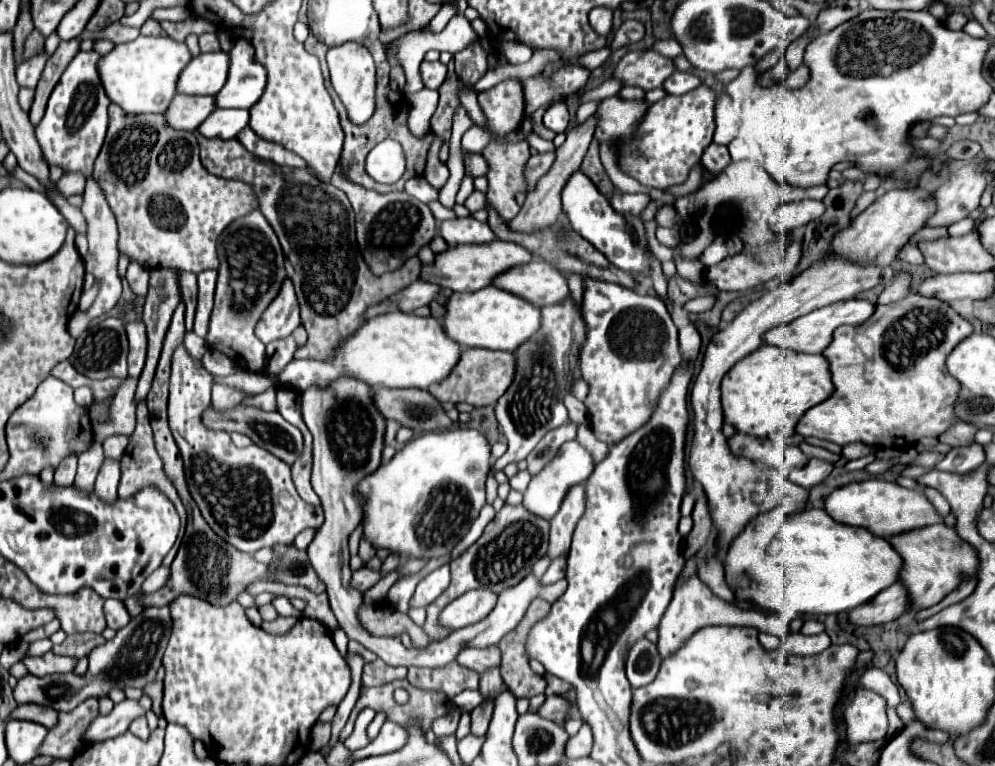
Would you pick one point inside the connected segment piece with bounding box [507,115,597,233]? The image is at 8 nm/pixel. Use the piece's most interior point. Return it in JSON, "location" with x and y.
{"location":[542,208]}

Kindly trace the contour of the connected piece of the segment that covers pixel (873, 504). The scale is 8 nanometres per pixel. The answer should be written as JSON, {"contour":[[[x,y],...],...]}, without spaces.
{"contour":[[[867,479],[859,483],[849,483],[825,497],[825,511],[837,521],[845,525],[855,525],[871,531],[877,537],[891,537],[899,535],[909,529],[943,523],[939,513],[933,509],[933,505],[927,501],[927,497],[921,491],[905,489],[891,481],[879,481],[879,479]]]}

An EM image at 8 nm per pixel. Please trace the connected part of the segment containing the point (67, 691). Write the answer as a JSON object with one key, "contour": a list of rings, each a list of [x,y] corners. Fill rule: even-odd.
{"contour":[[[147,607],[141,615],[133,617],[127,627],[119,629],[115,639],[105,645],[93,649],[89,653],[89,667],[85,675],[77,673],[53,673],[45,677],[25,675],[19,679],[13,695],[17,703],[37,703],[45,707],[53,707],[55,711],[73,711],[79,703],[89,697],[107,697],[111,689],[125,687],[145,687],[155,681],[155,673],[161,665],[163,651],[167,647],[167,639],[171,635],[171,615],[169,607]]]}

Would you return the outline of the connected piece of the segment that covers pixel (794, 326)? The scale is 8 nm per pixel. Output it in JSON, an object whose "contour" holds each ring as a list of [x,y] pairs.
{"contour":[[[865,299],[839,301],[839,303],[827,305],[823,309],[811,311],[811,313],[807,313],[803,317],[797,317],[791,323],[783,323],[779,327],[769,329],[763,335],[763,343],[777,345],[777,347],[783,347],[783,349],[791,349],[791,351],[797,351],[797,353],[821,353],[831,343],[833,331],[839,325],[859,325],[859,323],[865,323],[873,315],[873,311],[875,311],[875,305],[869,303],[869,301],[865,301]]]}

